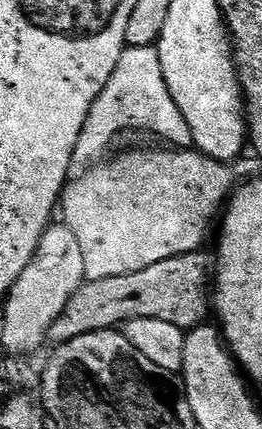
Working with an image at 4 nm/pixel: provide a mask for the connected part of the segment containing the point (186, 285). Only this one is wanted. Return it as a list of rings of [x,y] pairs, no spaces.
[[[198,250],[179,254],[175,258],[163,258],[163,262],[155,262],[155,266],[147,266],[147,270],[135,270],[135,274],[115,274],[115,278],[86,280],[79,290],[75,290],[75,294],[71,294],[67,306],[50,326],[48,343],[53,346],[66,344],[83,334],[91,334],[104,328],[116,329],[128,320],[139,318],[171,322],[171,326],[179,326],[183,330],[206,323],[211,316],[211,260],[203,253],[204,251]]]

